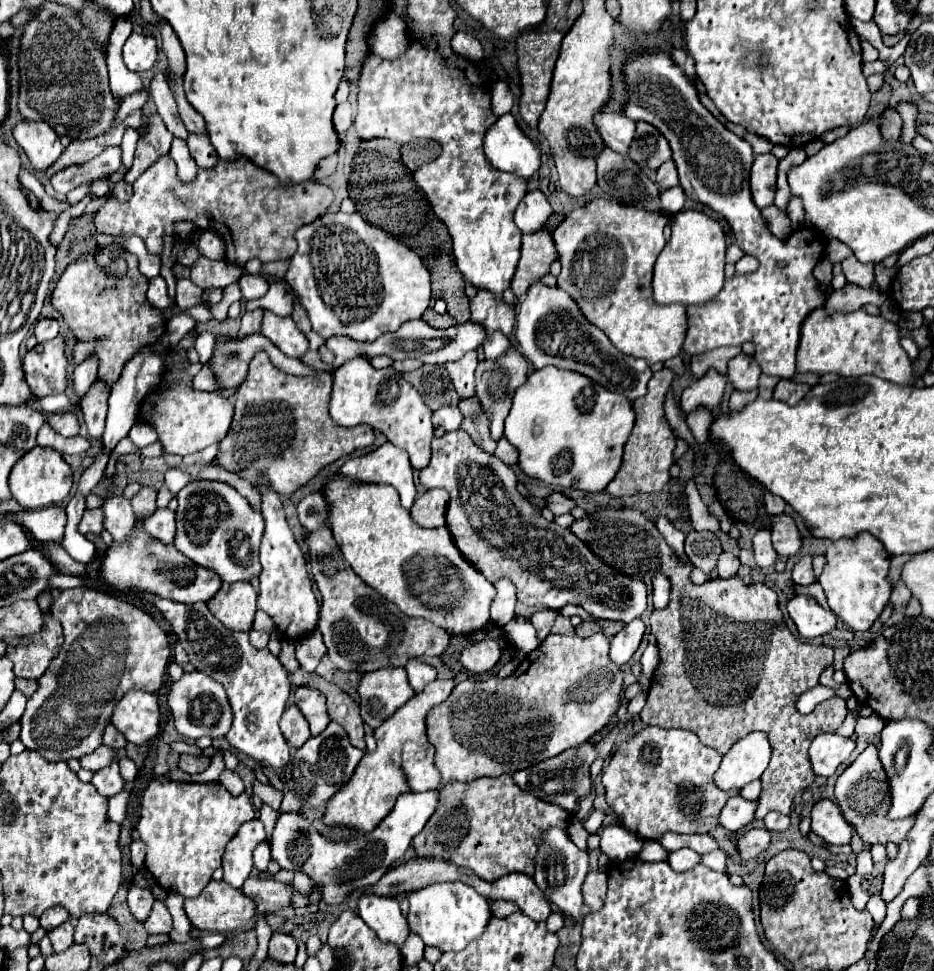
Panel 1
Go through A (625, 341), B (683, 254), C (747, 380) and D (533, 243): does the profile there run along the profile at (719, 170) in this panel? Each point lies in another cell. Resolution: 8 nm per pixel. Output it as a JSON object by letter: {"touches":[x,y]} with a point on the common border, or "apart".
{"A":{"touches":[685,330]},"B":{"touches":[712,300]},"C":{"touches":[757,364]},"D":"apart"}

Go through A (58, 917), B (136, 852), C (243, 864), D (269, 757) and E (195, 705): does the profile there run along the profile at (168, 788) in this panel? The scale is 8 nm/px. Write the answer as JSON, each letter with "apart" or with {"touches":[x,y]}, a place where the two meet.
{"A":"apart","B":{"touches":[145,850]},"C":{"touches":[233,837]},"D":"apart","E":"apart"}

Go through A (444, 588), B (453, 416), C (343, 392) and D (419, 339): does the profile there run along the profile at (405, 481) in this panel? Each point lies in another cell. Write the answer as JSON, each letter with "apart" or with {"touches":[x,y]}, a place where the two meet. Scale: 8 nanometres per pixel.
{"A":{"touches":[376,483]},"B":"apart","C":{"touches":[403,450]},"D":"apart"}

